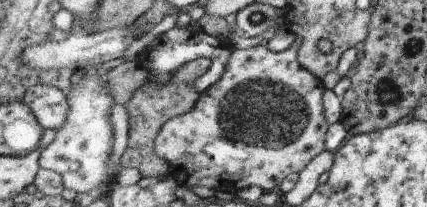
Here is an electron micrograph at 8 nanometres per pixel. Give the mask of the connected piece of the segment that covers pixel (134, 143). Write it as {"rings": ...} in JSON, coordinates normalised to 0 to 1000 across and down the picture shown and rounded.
{"rings":[[[464,285],[440,295],[415,343],[405,348],[405,372],[391,411],[377,411],[365,372],[356,372],[344,401],[323,420],[307,478],[290,502],[302,541],[304,657],[302,700],[283,773],[283,812],[323,816],[337,860],[370,860],[398,836],[396,783],[368,744],[368,657],[384,618],[386,599],[417,556],[445,541],[473,469],[471,444],[459,425],[461,386],[487,348],[496,290]]]}

